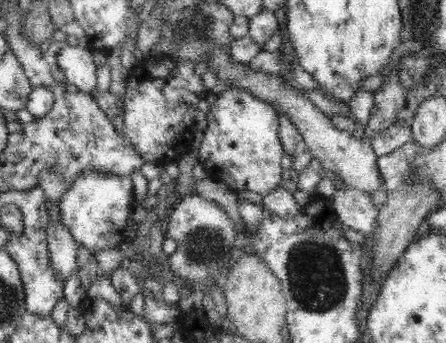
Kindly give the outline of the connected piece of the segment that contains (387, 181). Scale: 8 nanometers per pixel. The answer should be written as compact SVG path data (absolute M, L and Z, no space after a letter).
M412 138L410 142L397 148L394 152L378 157L378 162L376 163L378 163L378 169L382 173L382 181L387 186L388 192L394 191L400 186L416 156L429 150L428 147L418 145L416 139Z

